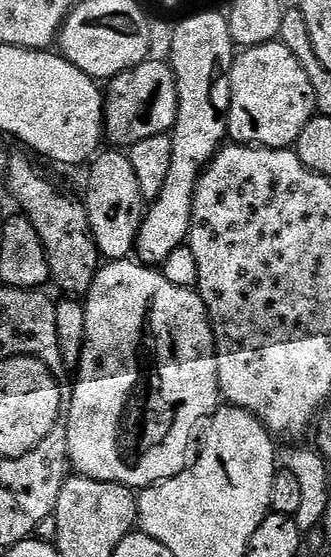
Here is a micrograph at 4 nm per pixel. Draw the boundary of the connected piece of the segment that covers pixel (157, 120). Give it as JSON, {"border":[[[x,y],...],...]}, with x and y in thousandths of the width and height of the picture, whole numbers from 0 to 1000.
{"border":[[[456,102],[329,144],[314,163],[314,242],[347,266],[390,268],[447,246],[495,242],[526,233],[538,208],[532,138],[511,111]]]}

